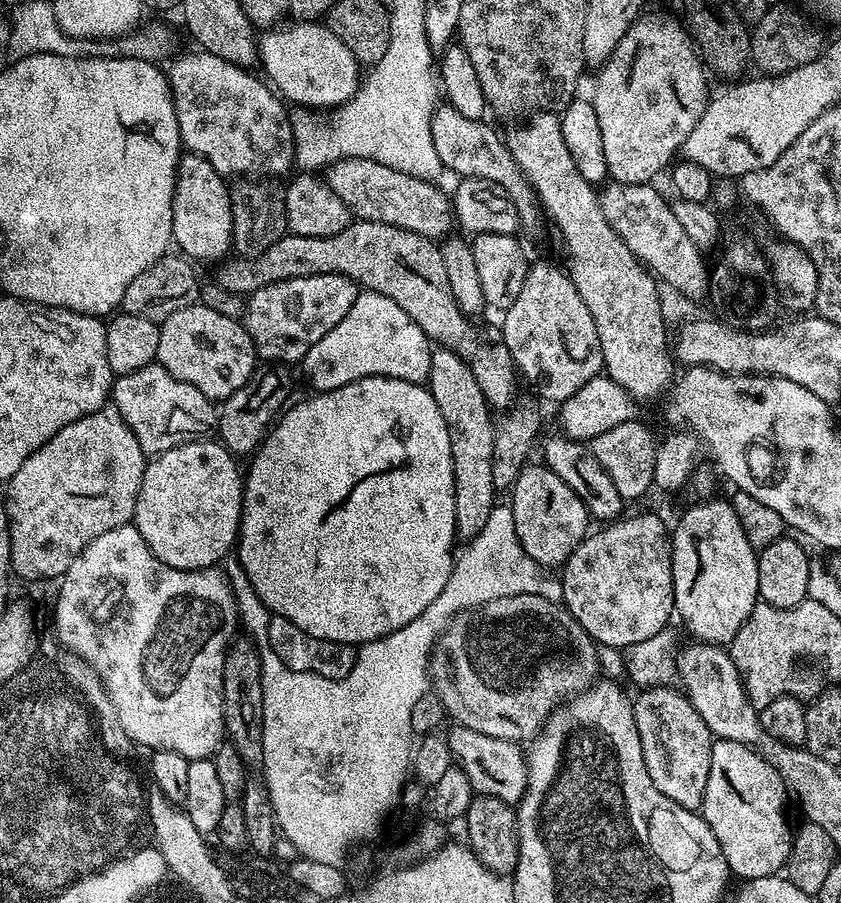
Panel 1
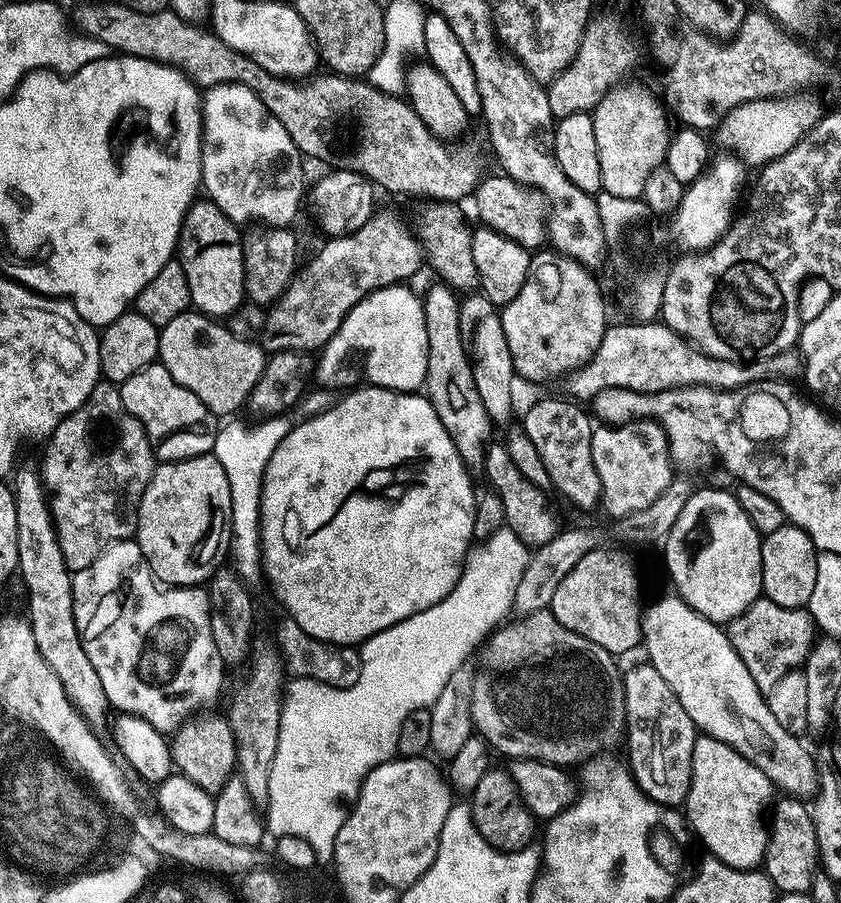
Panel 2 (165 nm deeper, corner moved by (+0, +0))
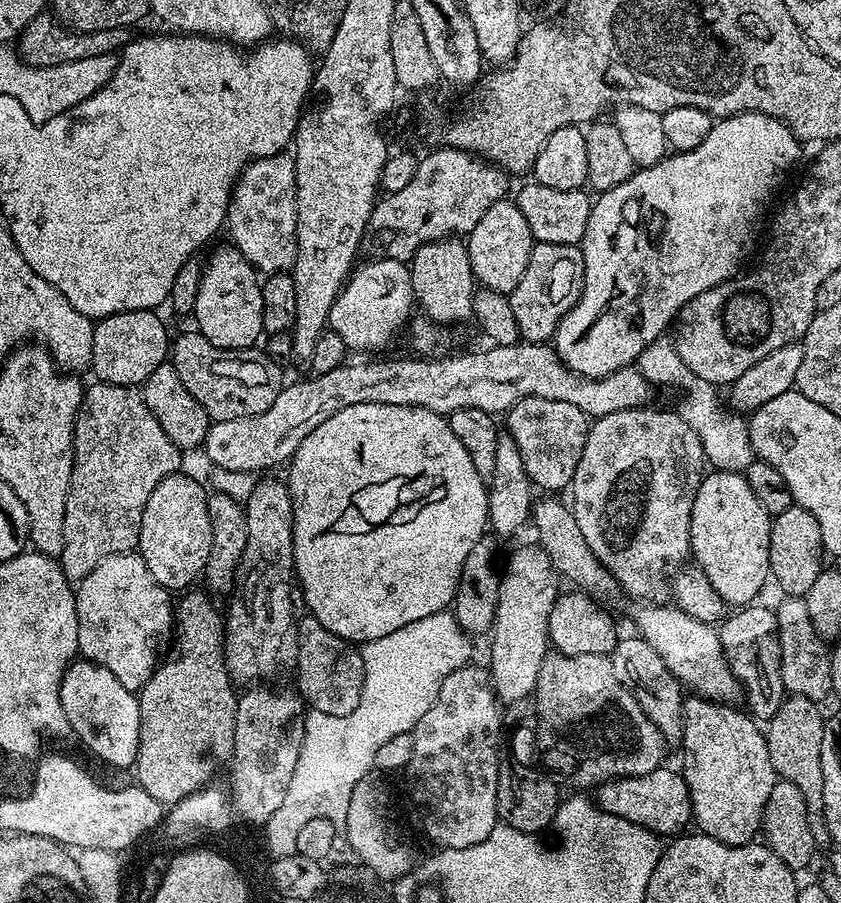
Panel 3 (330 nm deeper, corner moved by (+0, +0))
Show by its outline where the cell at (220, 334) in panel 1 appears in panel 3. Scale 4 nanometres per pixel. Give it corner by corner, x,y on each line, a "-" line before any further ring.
200,331
184,332
173,339
170,344
170,363
174,370
178,370
178,378
186,385
186,390
194,394
198,406
206,410
209,421
230,420
236,418
250,418
269,410
279,392
284,389
286,379
280,373
281,365
268,357
267,351
259,347
251,348
219,348
214,346

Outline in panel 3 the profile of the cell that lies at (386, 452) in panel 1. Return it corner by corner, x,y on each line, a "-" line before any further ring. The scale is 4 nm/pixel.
362,404
362,405
352,405
352,406
346,406
346,408
345,408
345,409
344,409
344,410
339,410
339,412
338,412
338,413
336,413
336,414
334,414
334,416
333,416
333,417
330,417
330,418
328,418
328,419
327,419
327,420
326,420
326,421
324,421
324,422
322,422
322,424
321,424
321,425
320,425
320,426
318,426
318,427
317,427
317,428
316,428
316,429
314,429
314,431
313,431
313,432
312,432
312,433
311,433
311,434
310,434
310,435
309,435
309,436
308,436
308,437
307,437
307,438
306,438
306,439
305,439
305,440
304,440
304,441
302,441
302,443
301,443
301,445
300,445
300,446
298,446
298,448
297,448
297,450
296,450
296,452
295,452
295,453
293,453
293,455
292,455
292,456
291,456
291,459
290,459
290,466
292,466
292,469
290,469
290,470
289,470
289,472
288,472
288,476
287,476
287,475
286,475
286,483
287,483
287,486
288,486
288,492
289,492
289,493
290,493
290,495
292,495
292,509
293,509
293,510
294,510
294,558
295,558
295,559
296,559
296,578
297,578
297,581
298,581
298,588
299,588
299,591
300,591
300,592
301,592
301,593
302,593
302,596
303,596
303,592
304,592
304,604
305,604
305,606
306,606
306,607
308,607
308,608
305,608
305,609
307,609
307,611
308,611
308,612
309,612
309,613
310,613
310,614
311,614
311,616
313,616
313,617
314,617
314,618
318,618
318,622
322,622
322,626
326,626
326,630
330,630
330,631
331,631
331,632
333,632
333,633
334,633
334,634
338,634
338,635
339,635
339,636
340,636
340,637
342,637
342,638
343,638
343,640
346,640
346,641
349,641
349,642
367,642
367,641
369,641
369,640
377,640
377,639
378,639
378,638
382,638
382,637
383,637
383,636
385,636
385,635
386,635
386,634
392,634
392,633
393,633
393,632
394,632
394,630
400,630
400,629
401,629
401,628
402,628
402,626
406,626
406,625
407,625
407,624
409,624
409,623
410,623
410,622
418,622
418,621
419,621
419,620
421,620
421,619
422,619
422,618
426,618
426,617
427,617
427,616
433,616
433,615
434,615
434,614
435,614
435,612
443,612
443,611
445,611
445,609
447,609
447,608
448,608
448,607
449,607
449,605
451,605
451,604
452,604
452,603
453,603
453,600
454,600
454,597
455,597
455,595
456,595
456,587
457,587
457,586
458,586
458,578
459,578
459,577
460,577
460,571
461,571
461,570
462,570
462,562
466,562
466,554
470,554
470,550
474,550
474,542
478,542
478,541
479,541
479,540
481,540
481,538
483,538
483,537
484,537
484,535
486,535
486,529
487,529
487,528
488,528
488,527
489,527
489,522
488,522
488,490
487,490
487,487
486,487
486,481
484,481
484,479
483,479
483,478
482,478
482,477
480,477
480,475
479,475
479,474
478,474
478,470
474,470
474,462
470,462
470,454
466,454
466,446
462,446
462,442
458,442
458,438
456,438
456,437
455,437
455,436
454,436
454,430
450,430
450,426
449,426
449,425
448,425
448,422
447,422
447,419
445,419
445,417
444,417
444,416
443,416
443,415
440,415
440,414
438,414
438,413
434,413
434,412
432,412
432,411
431,411
431,410
429,410
429,409
424,409
424,408
419,408
419,407
412,407
412,406
410,406
410,405
386,405
386,404

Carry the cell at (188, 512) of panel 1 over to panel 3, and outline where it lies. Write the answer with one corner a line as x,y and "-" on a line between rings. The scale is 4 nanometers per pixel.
173,474
162,478
142,510
142,530
138,555
146,562
150,574
163,588
187,589
203,573
210,558
212,530
210,528
209,493
192,476

